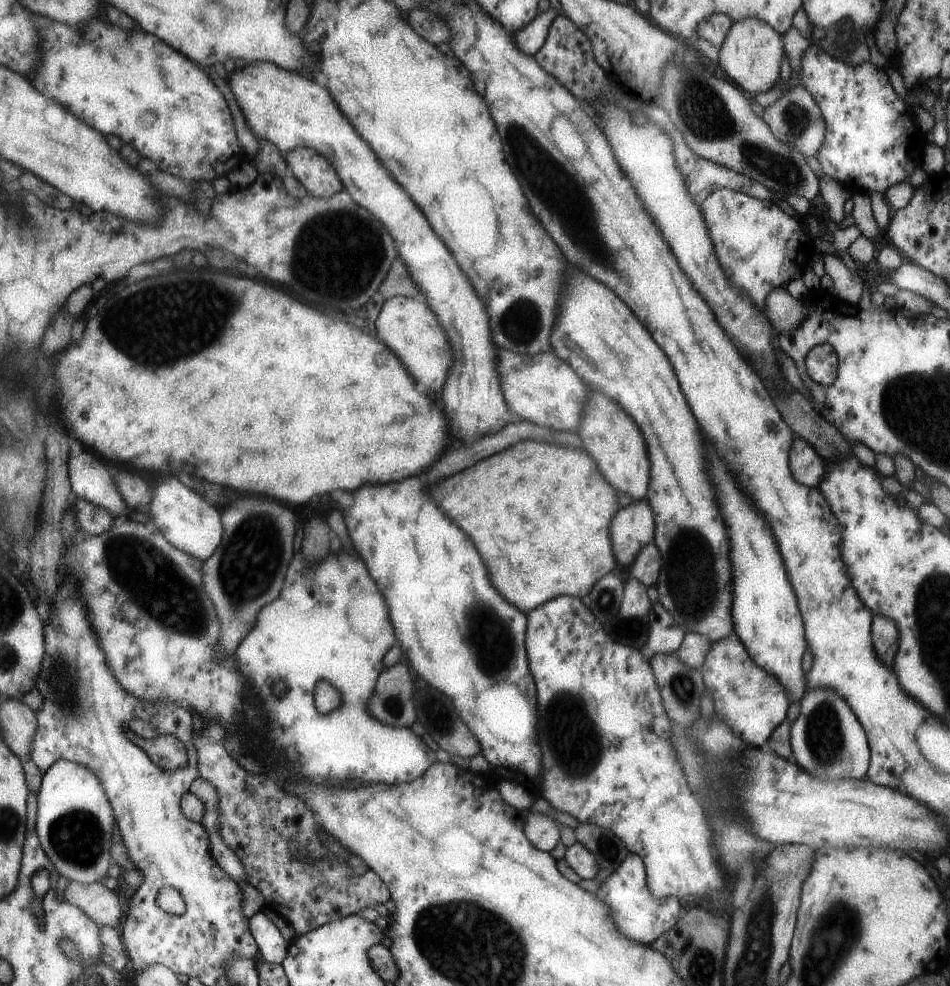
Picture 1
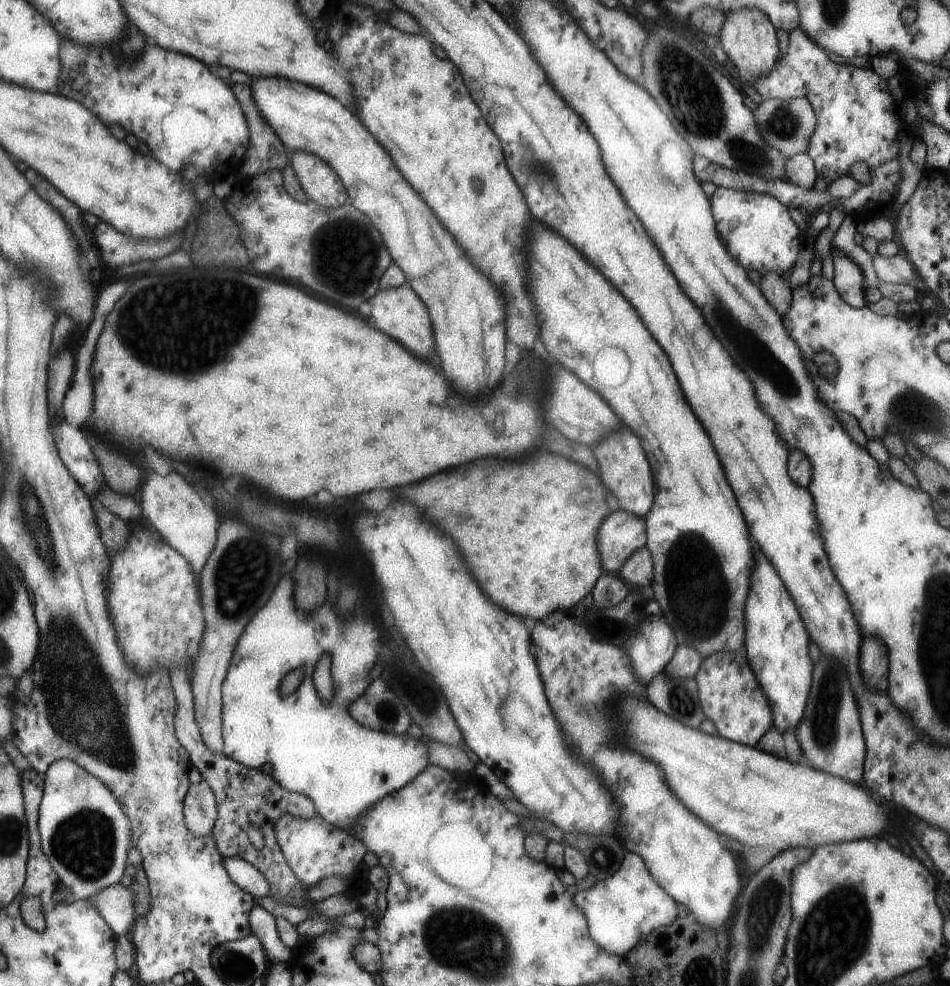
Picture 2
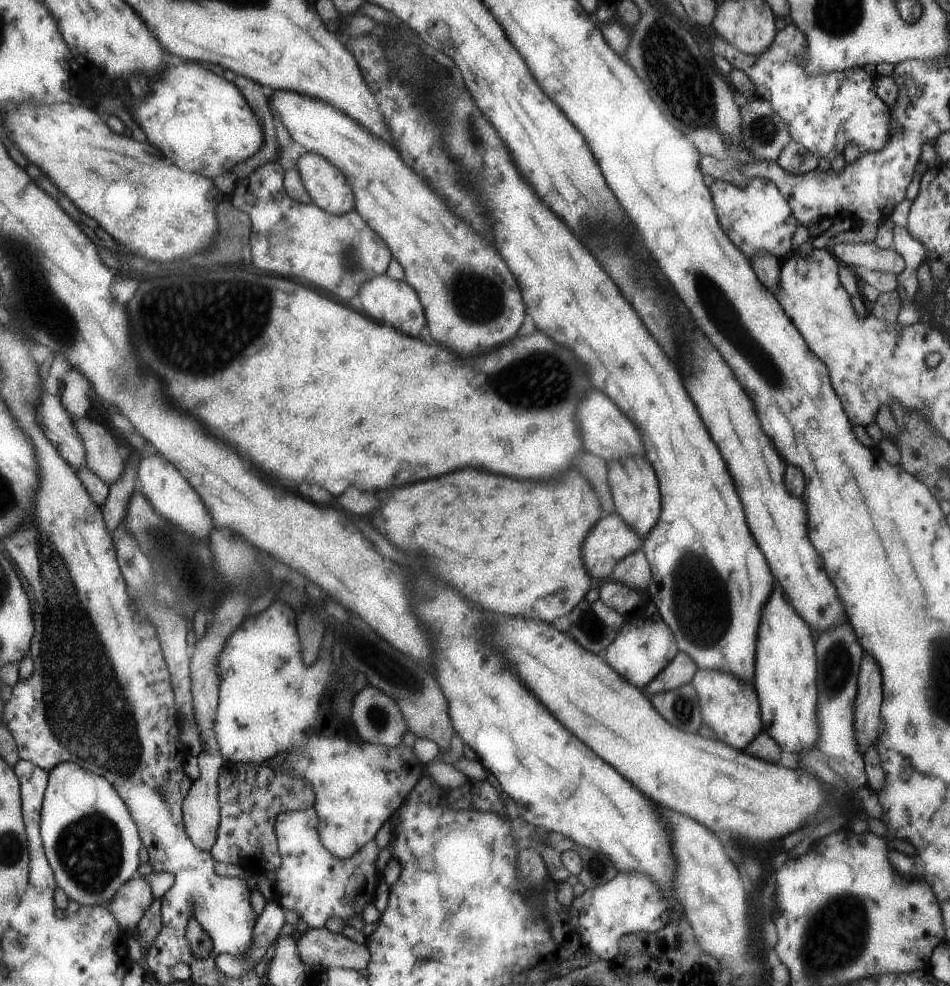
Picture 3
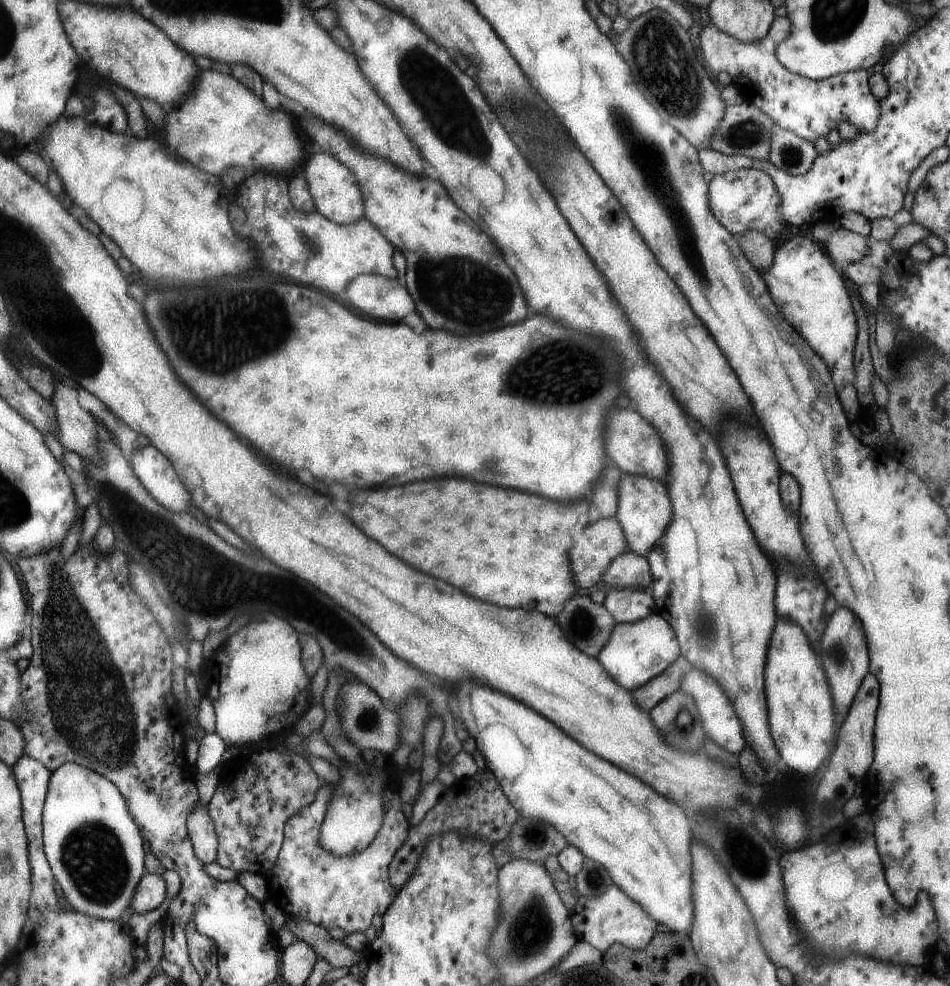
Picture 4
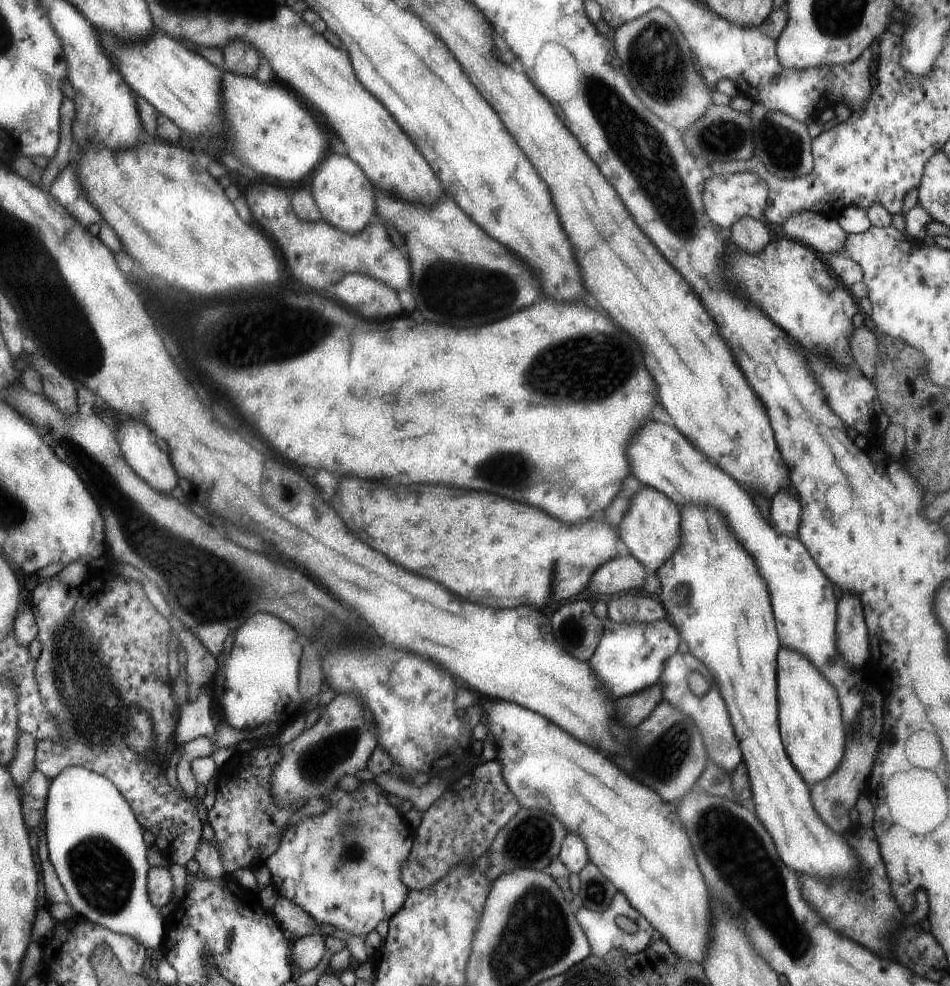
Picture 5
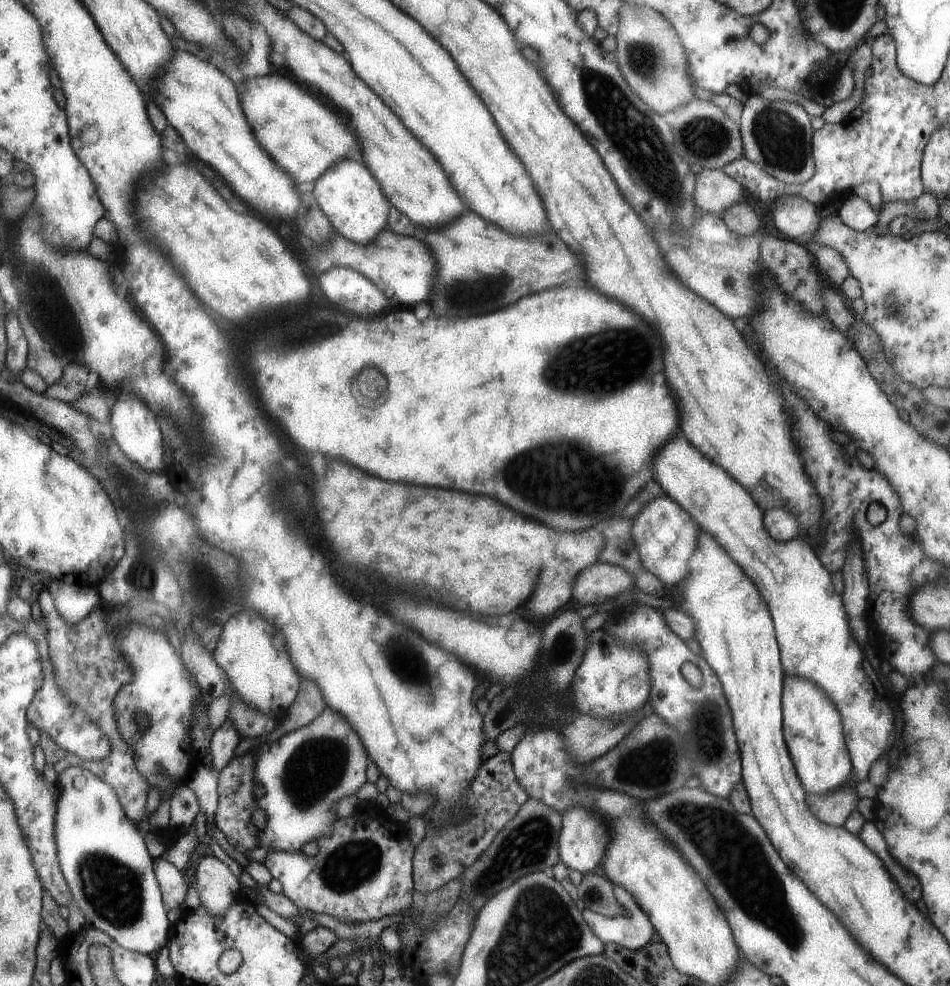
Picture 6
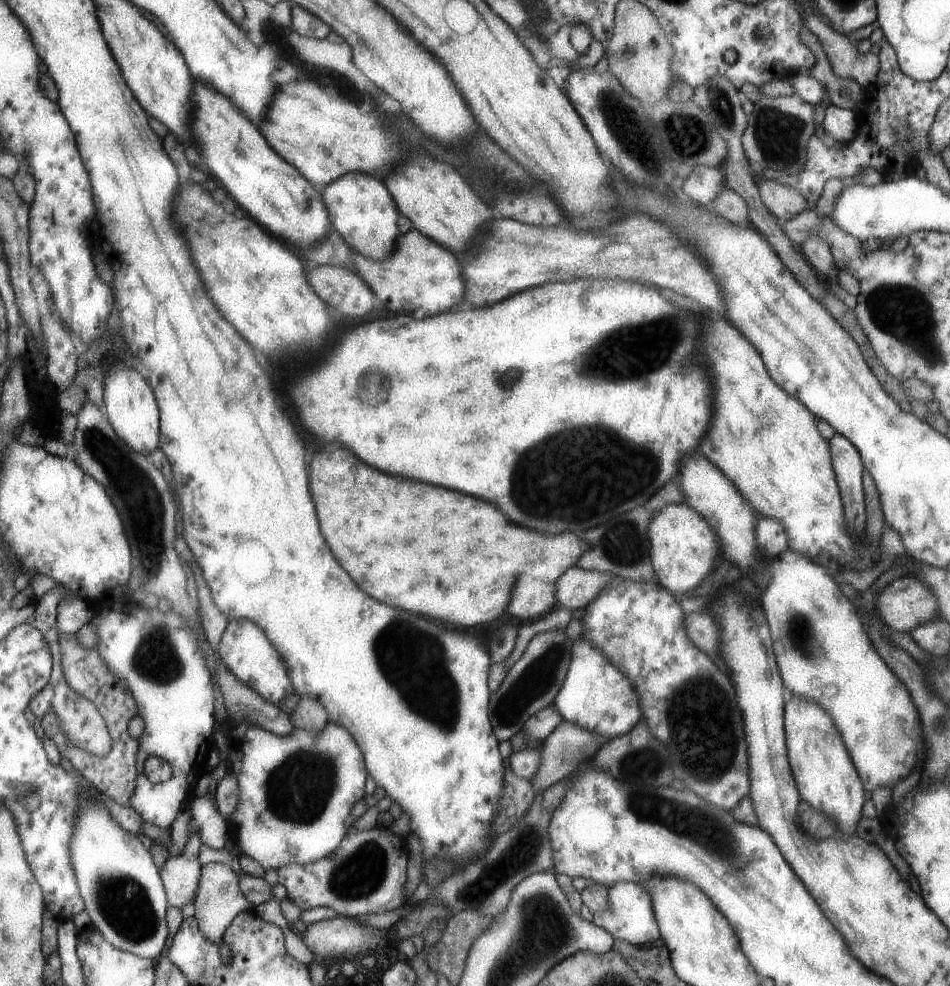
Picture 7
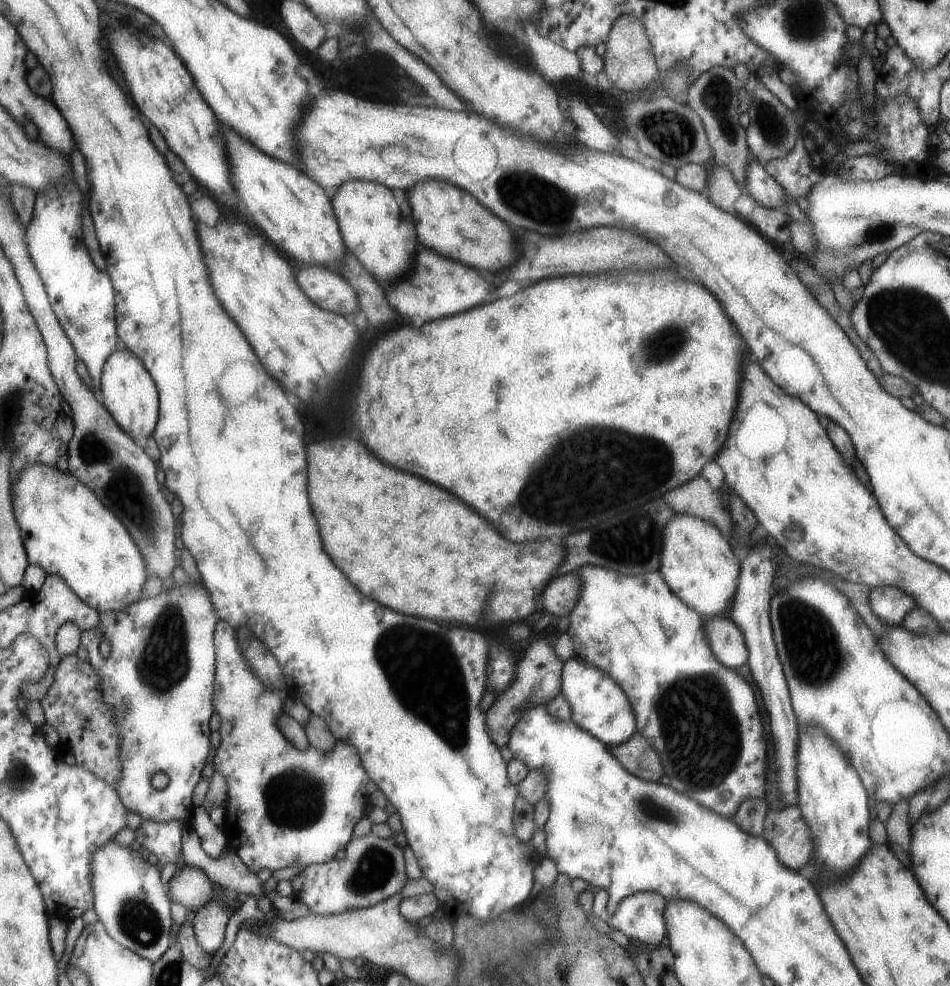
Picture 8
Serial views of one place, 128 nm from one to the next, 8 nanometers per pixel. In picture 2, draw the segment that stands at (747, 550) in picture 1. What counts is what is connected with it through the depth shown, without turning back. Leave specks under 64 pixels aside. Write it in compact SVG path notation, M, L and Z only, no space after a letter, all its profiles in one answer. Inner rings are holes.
M760 556L752 574L752 598L748 598L748 642L744 644L743 653L750 660L751 668L771 702L774 726L782 733L798 728L807 708L813 679L814 662L808 650L810 636L776 570Z

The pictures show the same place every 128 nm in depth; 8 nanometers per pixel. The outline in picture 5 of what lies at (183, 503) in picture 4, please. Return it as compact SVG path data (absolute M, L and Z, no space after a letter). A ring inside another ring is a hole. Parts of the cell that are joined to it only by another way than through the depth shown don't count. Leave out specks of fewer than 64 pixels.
M121 417L118 436L124 458L144 482L160 492L176 486L176 472L168 454L158 446L154 432L142 420Z

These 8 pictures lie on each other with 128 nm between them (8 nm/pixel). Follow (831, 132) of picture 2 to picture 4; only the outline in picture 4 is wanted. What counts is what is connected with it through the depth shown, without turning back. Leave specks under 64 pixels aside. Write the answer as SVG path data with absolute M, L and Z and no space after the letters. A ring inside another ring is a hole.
M779 17L772 22L770 32L762 41L740 42L740 39L724 34L723 30L718 30L714 23L710 22L700 32L700 46L702 46L704 62L716 75L719 72L728 72L732 83L742 93L744 101L754 103L764 114L768 114L780 128L790 130L796 136L800 136L800 138L804 138L804 140L808 140L812 144L818 138L828 136L831 130L838 130L838 126L842 122L852 122L862 132L876 130L876 126L880 122L880 104L878 104L878 100L874 98L874 94L872 94L872 90L868 86L869 72L866 72L866 69L858 69L818 80L806 78L801 74L794 74L779 61L776 54L778 46L784 42L784 38L788 38L791 30L791 19Z

